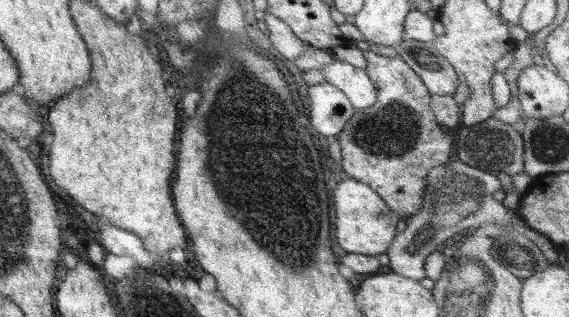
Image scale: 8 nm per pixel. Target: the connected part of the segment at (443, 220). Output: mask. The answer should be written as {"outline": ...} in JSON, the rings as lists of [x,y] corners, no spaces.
{"outline":[[[451,148],[451,152],[452,156],[446,164],[435,166],[427,173],[421,209],[406,220],[406,229],[397,233],[391,248],[386,252],[391,270],[411,280],[425,278],[426,258],[439,244],[461,230],[473,230],[485,224],[524,224],[515,210],[505,207],[493,197],[497,190],[502,189],[497,176],[460,162],[455,150]]]}

